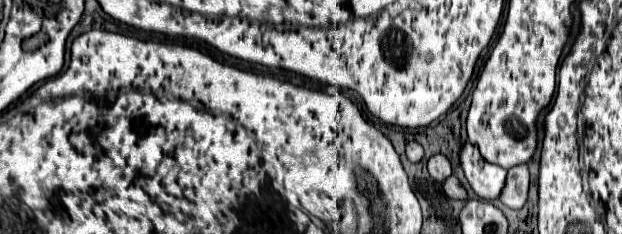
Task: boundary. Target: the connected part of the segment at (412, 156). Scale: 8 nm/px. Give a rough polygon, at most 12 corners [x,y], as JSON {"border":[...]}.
{"border":[[408,142],[406,156],[410,162],[424,158],[424,148],[418,142]]}

